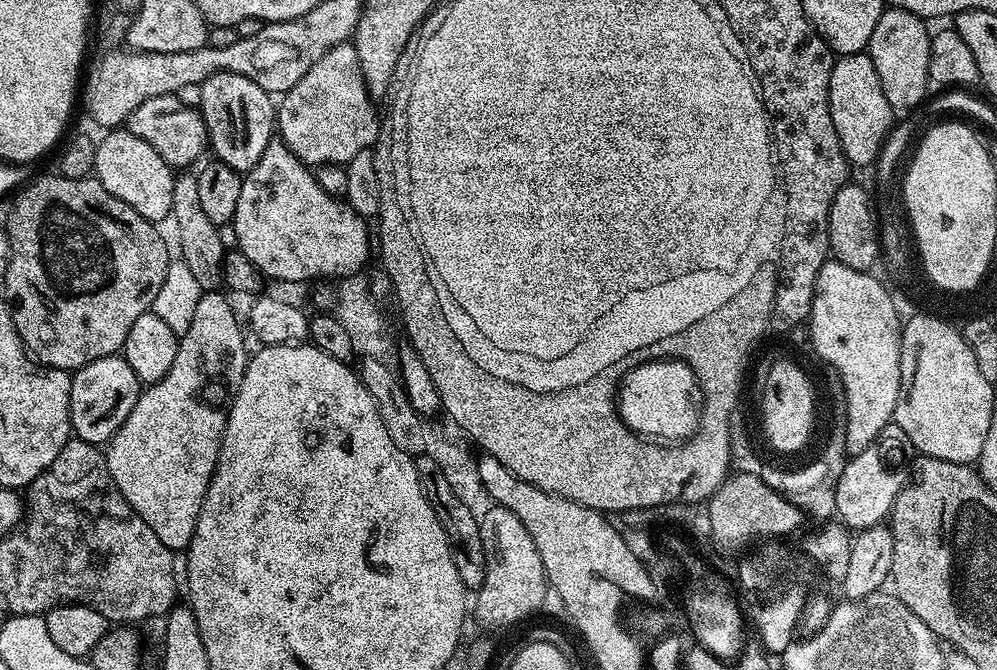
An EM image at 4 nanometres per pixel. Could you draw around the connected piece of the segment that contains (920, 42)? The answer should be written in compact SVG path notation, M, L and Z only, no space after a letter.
M888 6L878 18L874 34L870 34L866 51L874 62L874 70L878 70L882 94L886 94L886 102L890 102L893 110L918 107L923 102L928 88L930 89L928 67L932 36L924 24L927 23L921 17L910 14L910 10Z

